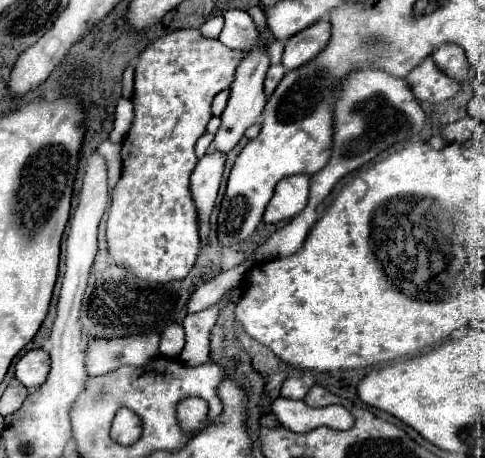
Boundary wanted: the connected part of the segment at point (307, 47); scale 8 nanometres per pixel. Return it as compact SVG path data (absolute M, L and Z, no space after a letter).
M328 20L314 22L306 30L294 34L292 38L286 40L286 46L284 46L284 56L282 56L284 68L294 70L294 68L310 62L328 44L328 40L330 40L330 22Z

